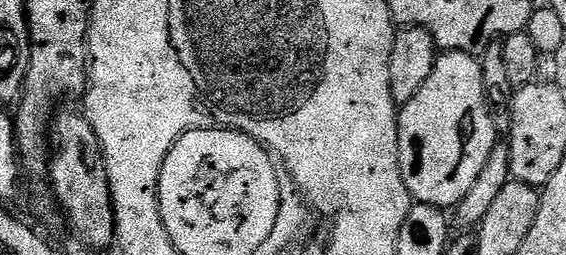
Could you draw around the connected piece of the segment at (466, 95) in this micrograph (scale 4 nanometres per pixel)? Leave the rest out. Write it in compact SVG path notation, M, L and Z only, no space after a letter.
M444 52L437 55L434 70L430 70L430 78L422 82L422 90L418 90L410 102L402 105L398 119L398 162L406 190L410 190L415 203L445 210L455 209L462 198L470 194L470 186L474 186L478 174L482 174L482 166L486 166L490 150L494 150L498 143L492 112L484 97L480 60L471 52Z

